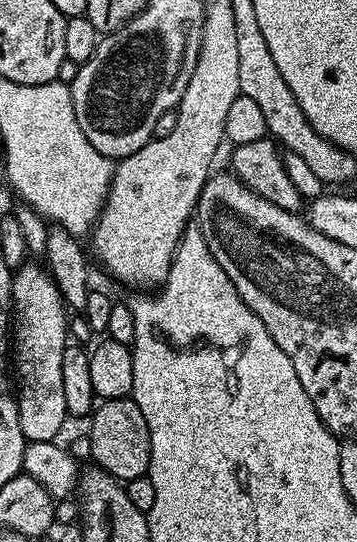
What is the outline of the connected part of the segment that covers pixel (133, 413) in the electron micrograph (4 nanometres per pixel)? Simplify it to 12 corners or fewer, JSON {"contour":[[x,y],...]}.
{"contour":[[132,397],[103,400],[91,459],[119,482],[150,470],[151,441]]}

